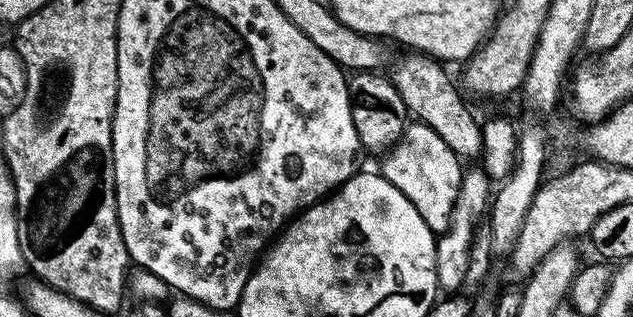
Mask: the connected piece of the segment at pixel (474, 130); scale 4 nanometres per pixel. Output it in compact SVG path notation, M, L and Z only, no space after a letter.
M408 54L390 72L390 79L398 90L407 111L421 123L433 128L458 157L476 159L483 153L483 127L475 120L458 94L449 74L439 61L424 54Z

